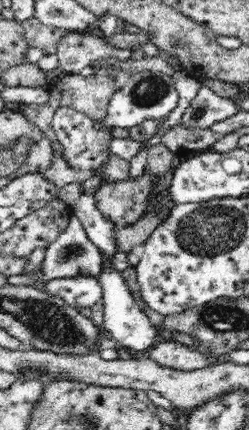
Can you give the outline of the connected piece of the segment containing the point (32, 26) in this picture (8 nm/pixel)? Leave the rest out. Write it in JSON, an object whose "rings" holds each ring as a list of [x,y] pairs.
{"rings":[[[36,17],[28,18],[20,23],[28,46],[39,48],[46,54],[55,53],[60,39],[68,34],[74,34],[74,29],[56,28],[55,25],[44,24]]]}

